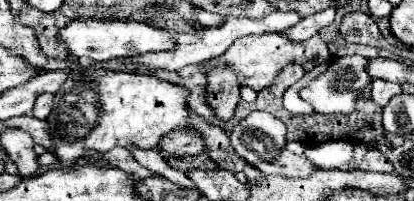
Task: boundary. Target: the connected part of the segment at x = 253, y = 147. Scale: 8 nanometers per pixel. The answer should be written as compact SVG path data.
M251 112L231 132L233 150L237 152L237 156L241 156L243 160L247 160L251 166L255 166L257 170L261 170L263 174L279 174L279 176L287 176L287 178L307 178L307 176L315 174L317 168L315 168L313 162L309 162L303 156L291 154L285 148L285 144L281 142L281 130L285 130L283 122L277 120L275 116L271 116L267 112Z

